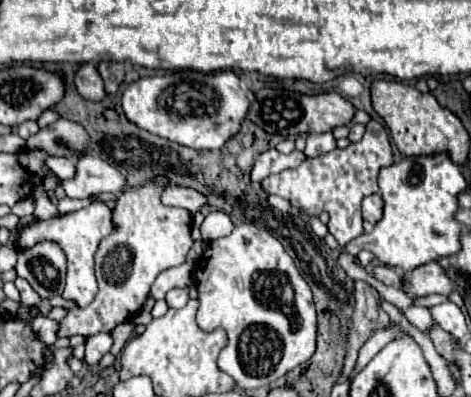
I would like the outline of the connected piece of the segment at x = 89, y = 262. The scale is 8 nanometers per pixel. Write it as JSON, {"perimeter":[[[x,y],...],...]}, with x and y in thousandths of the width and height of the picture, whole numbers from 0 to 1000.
{"perimeter":[[[195,511],[191,521],[178,521],[161,537],[140,537],[140,542],[123,542],[98,557],[68,557],[64,567],[51,567],[38,582],[38,627],[59,627],[72,622],[85,607],[115,607],[127,617],[127,627],[140,642],[144,657],[144,688],[140,688],[140,723],[132,748],[153,758],[161,773],[183,773],[187,763],[195,763],[195,753],[204,748],[208,718],[204,718],[204,698],[200,698],[200,642],[208,632],[208,617],[221,597],[229,597],[242,582],[242,557],[238,557],[238,526],[225,511]]]}

